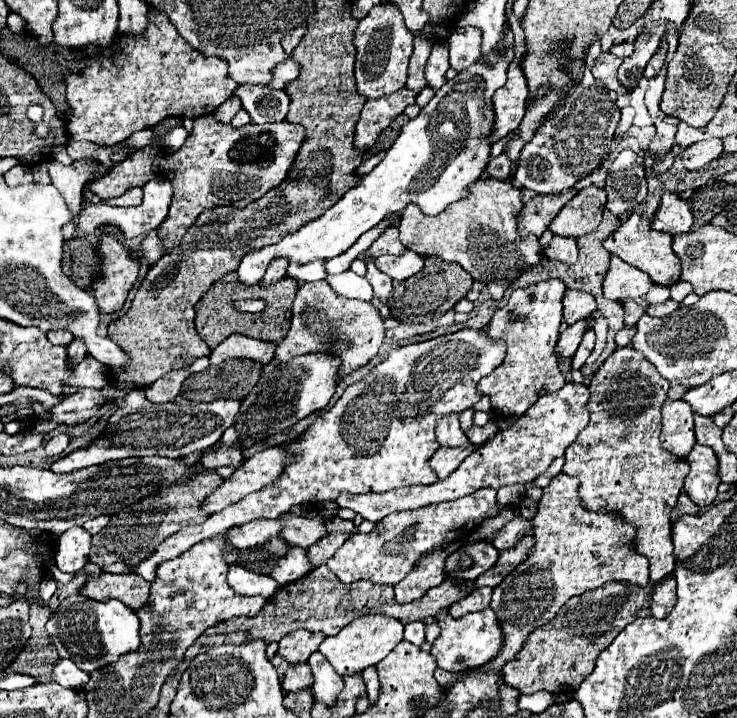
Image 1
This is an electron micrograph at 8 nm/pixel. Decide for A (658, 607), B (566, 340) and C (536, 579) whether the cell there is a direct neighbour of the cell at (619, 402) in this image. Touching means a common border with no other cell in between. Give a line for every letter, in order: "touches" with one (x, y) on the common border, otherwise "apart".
A: touches (662, 578)
B: apart
C: touches (619, 514)

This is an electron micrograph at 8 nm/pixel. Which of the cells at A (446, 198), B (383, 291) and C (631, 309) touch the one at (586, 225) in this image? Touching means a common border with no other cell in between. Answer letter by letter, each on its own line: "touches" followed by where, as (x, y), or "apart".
A: apart
B: apart
C: apart

